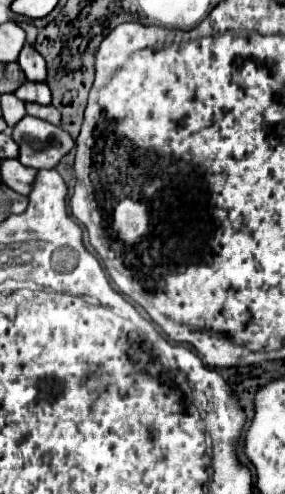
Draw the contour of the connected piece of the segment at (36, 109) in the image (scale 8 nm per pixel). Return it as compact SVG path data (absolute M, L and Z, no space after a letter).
M27 106L27 114L41 118L41 120L55 124L55 126L61 124L61 112L55 106Z

